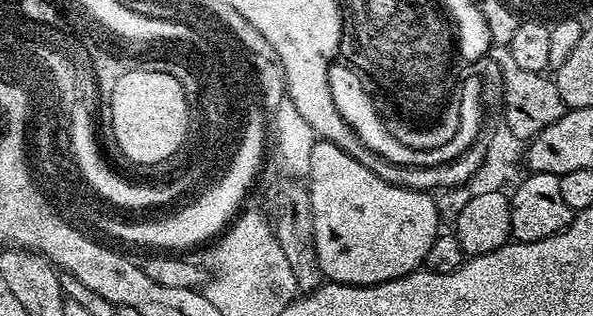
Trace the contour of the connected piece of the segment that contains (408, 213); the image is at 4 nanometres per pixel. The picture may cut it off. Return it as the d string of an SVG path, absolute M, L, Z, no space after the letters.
M319 139L312 146L308 169L310 186L310 217L314 223L316 264L330 282L355 286L373 286L386 280L408 276L423 267L432 242L440 234L438 208L429 191L401 188L384 182L368 166L356 162L336 145Z

